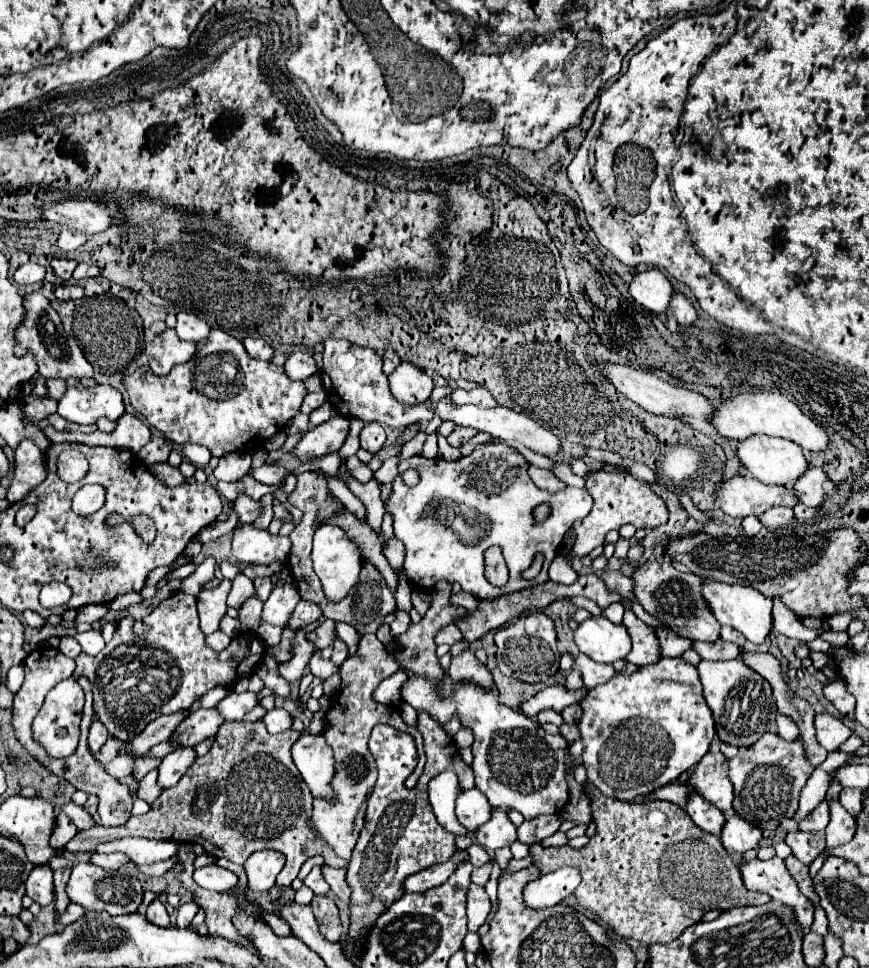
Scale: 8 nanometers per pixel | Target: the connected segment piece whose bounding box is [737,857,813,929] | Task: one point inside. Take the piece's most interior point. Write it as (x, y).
(771, 877)

